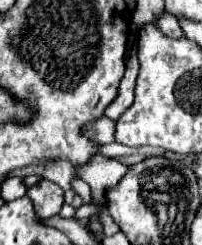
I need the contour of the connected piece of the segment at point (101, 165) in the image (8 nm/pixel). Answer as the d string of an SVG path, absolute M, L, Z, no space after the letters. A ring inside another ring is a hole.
M93 156L87 164L77 164L73 168L75 174L91 186L91 204L99 206L99 210L105 210L107 206L107 190L117 186L119 180L129 172L127 166L107 156Z

